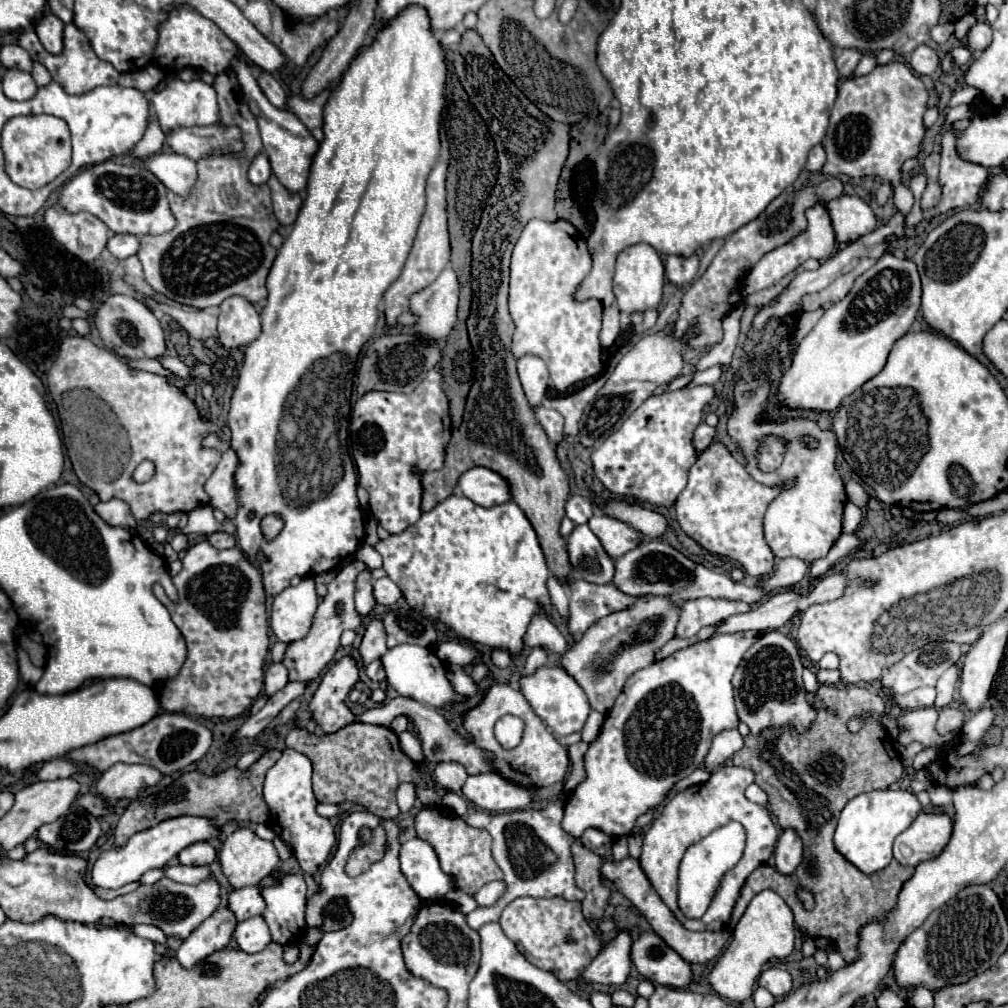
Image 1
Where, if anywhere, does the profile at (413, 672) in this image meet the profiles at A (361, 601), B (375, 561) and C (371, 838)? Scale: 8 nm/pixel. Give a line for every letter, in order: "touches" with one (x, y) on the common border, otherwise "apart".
A: apart
B: apart
C: apart

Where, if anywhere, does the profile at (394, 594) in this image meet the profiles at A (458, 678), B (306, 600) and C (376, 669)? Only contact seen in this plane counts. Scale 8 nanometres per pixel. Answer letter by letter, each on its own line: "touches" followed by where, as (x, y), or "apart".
A: apart
B: apart
C: apart

